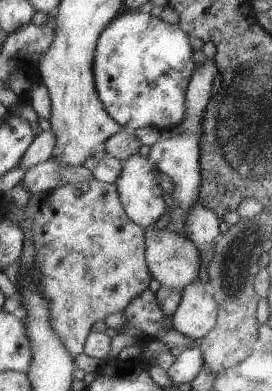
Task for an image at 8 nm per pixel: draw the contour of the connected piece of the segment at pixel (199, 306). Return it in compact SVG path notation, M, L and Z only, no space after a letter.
M196 278L180 292L179 303L171 316L171 328L193 340L201 339L213 329L216 309L213 296L205 291L204 284Z

